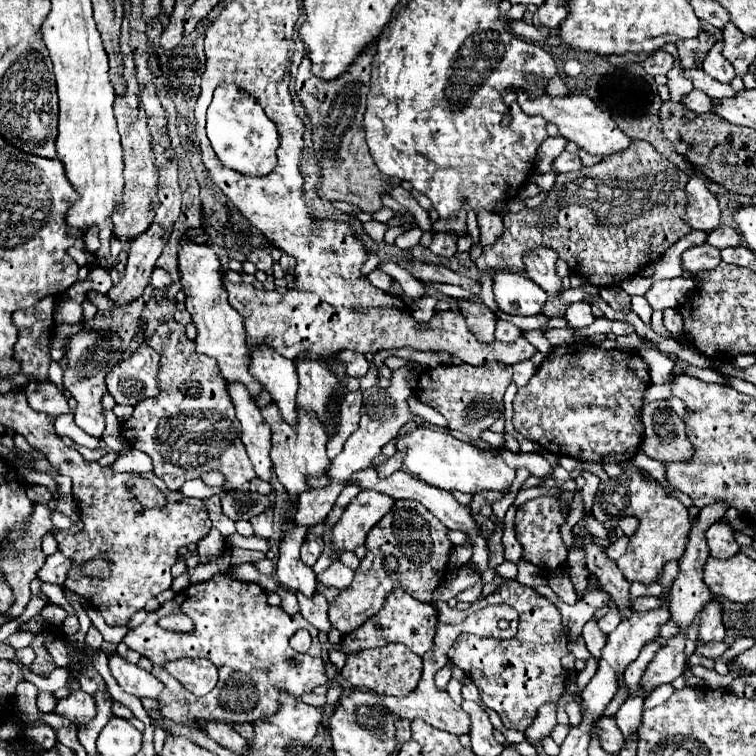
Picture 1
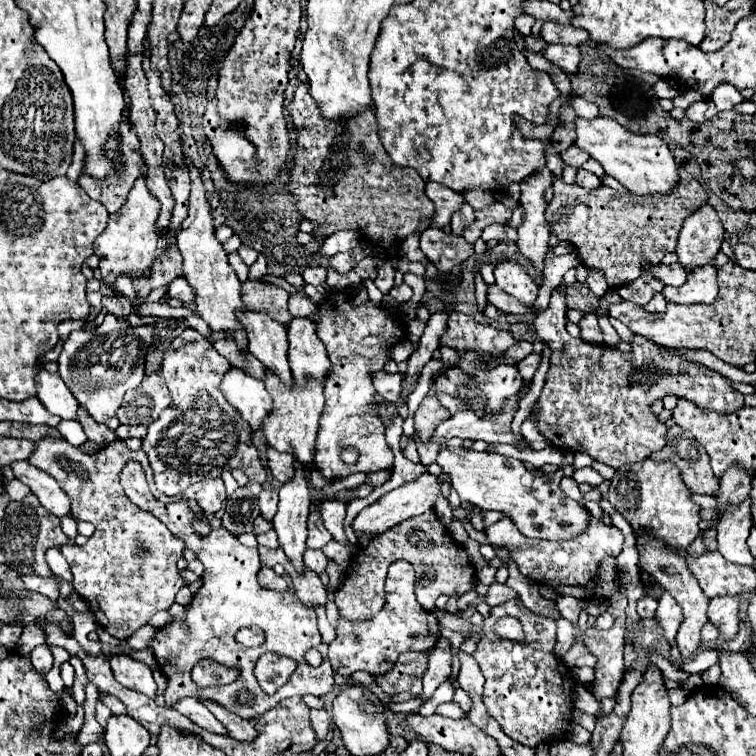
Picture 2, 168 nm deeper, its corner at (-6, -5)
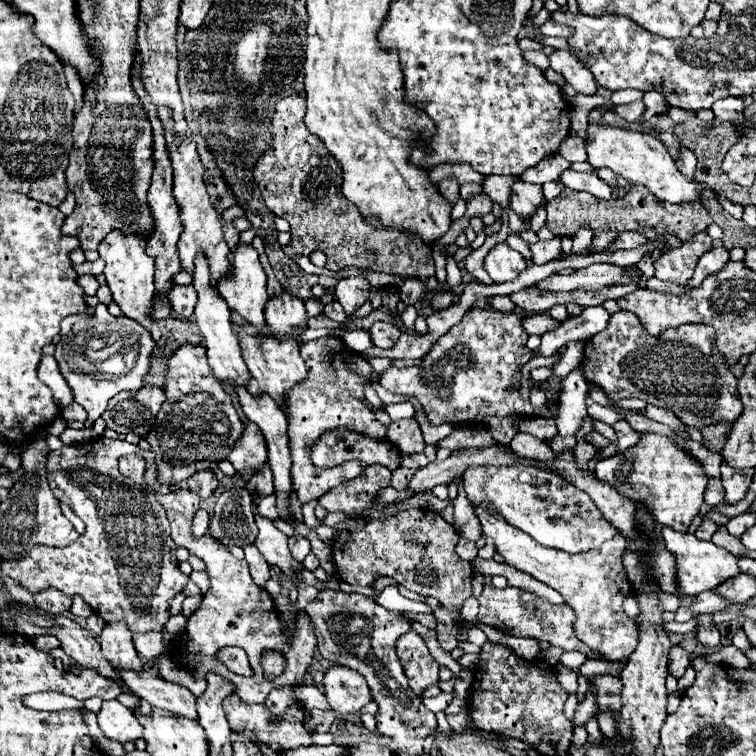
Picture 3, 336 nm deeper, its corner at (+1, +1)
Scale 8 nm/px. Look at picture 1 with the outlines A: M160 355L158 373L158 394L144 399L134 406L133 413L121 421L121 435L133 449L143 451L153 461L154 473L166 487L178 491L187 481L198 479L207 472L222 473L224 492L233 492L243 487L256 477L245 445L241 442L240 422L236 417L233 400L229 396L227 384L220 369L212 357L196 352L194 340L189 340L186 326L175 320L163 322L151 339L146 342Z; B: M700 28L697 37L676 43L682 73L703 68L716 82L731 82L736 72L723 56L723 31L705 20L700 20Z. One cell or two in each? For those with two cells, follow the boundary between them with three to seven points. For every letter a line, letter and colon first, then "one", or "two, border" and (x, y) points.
A: one
B: two, border (702, 31), (708, 32), (715, 39), (701, 64), (702, 67)

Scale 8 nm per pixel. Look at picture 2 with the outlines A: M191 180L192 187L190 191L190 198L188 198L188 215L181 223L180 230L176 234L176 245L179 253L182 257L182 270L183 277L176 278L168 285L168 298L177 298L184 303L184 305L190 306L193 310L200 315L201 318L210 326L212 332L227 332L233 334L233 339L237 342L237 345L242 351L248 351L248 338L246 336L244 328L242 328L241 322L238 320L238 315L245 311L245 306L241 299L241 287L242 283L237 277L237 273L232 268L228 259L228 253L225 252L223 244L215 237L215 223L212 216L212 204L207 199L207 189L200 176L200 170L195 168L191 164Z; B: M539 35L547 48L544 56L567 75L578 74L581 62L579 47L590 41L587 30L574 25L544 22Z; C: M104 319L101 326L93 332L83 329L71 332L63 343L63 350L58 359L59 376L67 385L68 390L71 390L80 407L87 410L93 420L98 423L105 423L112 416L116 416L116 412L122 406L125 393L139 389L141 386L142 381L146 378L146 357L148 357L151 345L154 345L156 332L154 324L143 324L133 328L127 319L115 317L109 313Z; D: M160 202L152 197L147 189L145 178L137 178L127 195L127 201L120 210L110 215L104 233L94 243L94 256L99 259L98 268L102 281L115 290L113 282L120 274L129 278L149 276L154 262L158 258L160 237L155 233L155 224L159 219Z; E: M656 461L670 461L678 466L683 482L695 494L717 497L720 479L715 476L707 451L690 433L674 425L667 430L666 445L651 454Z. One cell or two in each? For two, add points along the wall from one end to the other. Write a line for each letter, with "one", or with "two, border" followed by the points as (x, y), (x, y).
A: two, border (184, 276), (184, 279), (195, 294), (192, 306)
B: two, border (547, 45), (563, 43), (578, 47)
C: one
D: one
E: one

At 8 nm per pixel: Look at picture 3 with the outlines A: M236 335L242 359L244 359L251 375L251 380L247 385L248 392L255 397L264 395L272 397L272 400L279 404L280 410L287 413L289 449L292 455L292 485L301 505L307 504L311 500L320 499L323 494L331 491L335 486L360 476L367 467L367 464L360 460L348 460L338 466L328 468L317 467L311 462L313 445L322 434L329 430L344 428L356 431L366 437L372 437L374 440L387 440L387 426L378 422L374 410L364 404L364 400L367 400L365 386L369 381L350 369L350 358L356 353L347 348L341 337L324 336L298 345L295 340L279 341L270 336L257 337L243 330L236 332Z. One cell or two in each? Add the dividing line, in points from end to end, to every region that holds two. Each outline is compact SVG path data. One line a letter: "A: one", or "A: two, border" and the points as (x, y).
A: two, border (301, 345), (299, 347), (300, 355), (307, 369), (307, 375), (285, 396), (287, 412)

